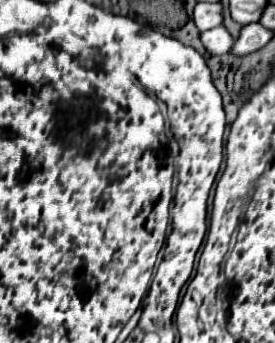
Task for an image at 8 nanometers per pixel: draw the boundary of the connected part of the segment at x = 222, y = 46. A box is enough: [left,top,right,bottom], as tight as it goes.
[200,25,234,55]

